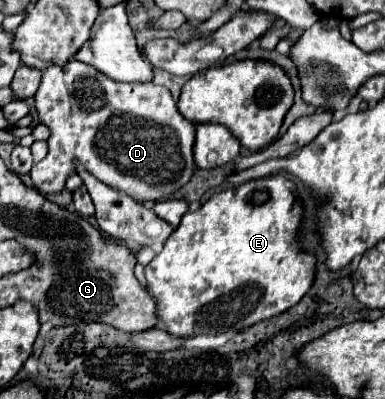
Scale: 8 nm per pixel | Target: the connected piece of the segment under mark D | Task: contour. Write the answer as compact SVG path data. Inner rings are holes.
M72 58L66 66L50 66L44 72L42 84L34 96L34 108L38 112L40 124L50 128L50 138L46 140L48 154L30 170L34 188L44 196L62 192L66 178L76 174L78 164L82 164L104 184L116 188L118 192L126 192L138 202L170 198L194 176L194 124L180 116L176 102L166 86L156 86L152 82L120 84L106 78L96 68Z

